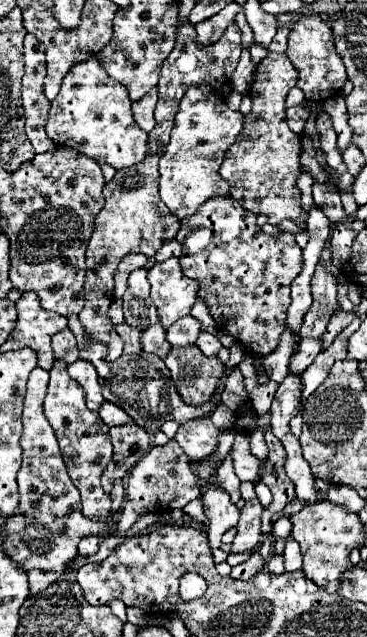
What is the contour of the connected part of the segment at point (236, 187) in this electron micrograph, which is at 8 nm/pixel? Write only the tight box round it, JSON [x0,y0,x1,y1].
[219,53,307,225]

